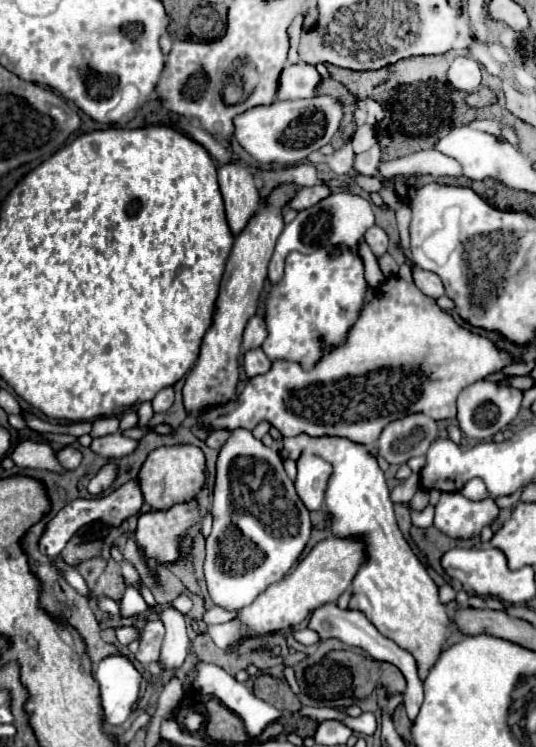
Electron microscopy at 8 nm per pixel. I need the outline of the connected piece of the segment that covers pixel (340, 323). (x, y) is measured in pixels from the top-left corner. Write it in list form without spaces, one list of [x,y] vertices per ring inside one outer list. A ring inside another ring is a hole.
[[[318,249],[312,255],[290,253],[286,257],[284,277],[272,287],[266,301],[268,337],[262,343],[266,357],[270,361],[288,359],[312,367],[324,355],[324,345],[340,343],[354,325],[366,287],[362,259],[352,251],[334,259],[328,257],[328,249]]]

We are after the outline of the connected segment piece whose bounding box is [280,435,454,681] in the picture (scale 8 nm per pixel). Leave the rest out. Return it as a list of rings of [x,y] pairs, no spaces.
[[[290,437],[284,439],[280,455],[298,459],[302,451],[314,453],[334,465],[334,473],[328,481],[324,499],[326,509],[334,515],[330,525],[332,531],[340,537],[356,535],[366,541],[368,561],[360,567],[352,581],[354,597],[348,607],[366,613],[366,617],[382,635],[392,639],[402,649],[410,651],[416,659],[418,675],[424,681],[426,673],[430,673],[434,667],[434,661],[438,661],[446,645],[446,637],[454,625],[450,625],[450,613],[440,601],[438,585],[430,579],[426,567],[418,561],[396,525],[390,493],[386,489],[384,473],[378,467],[378,461],[368,453],[364,445],[342,437]]]

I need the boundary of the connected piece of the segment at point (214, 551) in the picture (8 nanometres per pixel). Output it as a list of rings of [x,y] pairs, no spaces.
[[[234,429],[218,453],[212,519],[214,527],[206,541],[204,563],[208,593],[216,605],[234,611],[250,605],[262,591],[268,589],[268,585],[278,583],[290,571],[290,567],[304,551],[312,529],[310,511],[300,501],[292,479],[286,475],[278,451],[266,447],[248,429]]]

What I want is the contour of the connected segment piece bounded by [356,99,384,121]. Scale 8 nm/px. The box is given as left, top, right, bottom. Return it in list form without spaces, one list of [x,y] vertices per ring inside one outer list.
[[[358,99],[358,103],[356,103],[358,107],[366,107],[368,109],[368,115],[372,117],[372,119],[376,119],[376,121],[380,121],[382,117],[384,117],[384,107],[380,105],[380,103],[376,103],[376,101],[370,101],[370,99]]]

